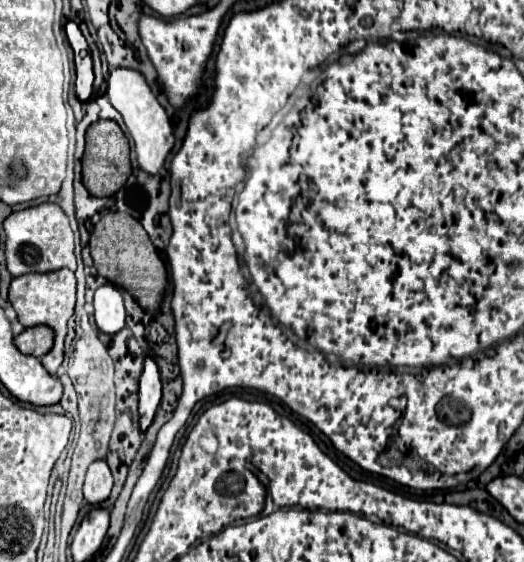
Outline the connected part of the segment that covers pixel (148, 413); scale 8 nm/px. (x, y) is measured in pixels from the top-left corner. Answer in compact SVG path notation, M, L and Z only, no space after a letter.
M146 356L144 370L140 376L140 388L138 388L138 412L140 412L140 428L142 432L152 424L156 408L160 404L162 396L162 384L160 384L160 372L152 356Z

